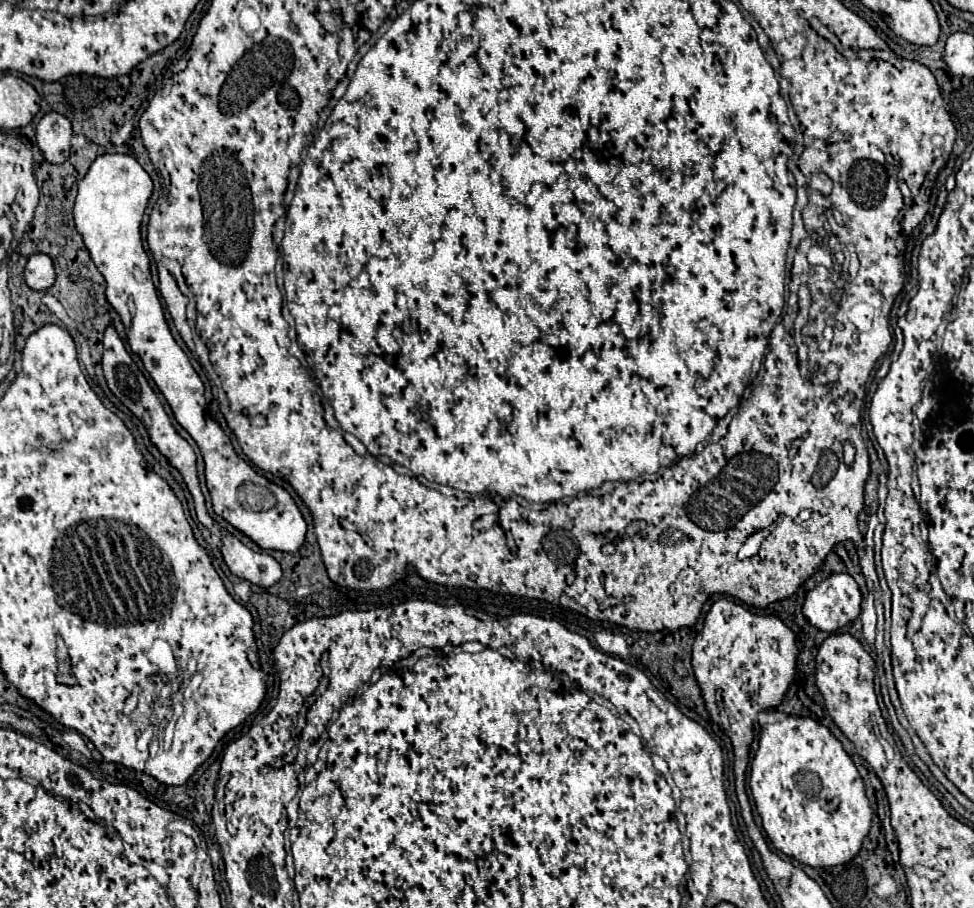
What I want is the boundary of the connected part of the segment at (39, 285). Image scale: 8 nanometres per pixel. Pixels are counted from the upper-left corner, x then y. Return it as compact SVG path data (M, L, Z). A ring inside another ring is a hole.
M35 253L29 257L25 267L25 283L33 291L47 291L55 283L53 261L45 253Z

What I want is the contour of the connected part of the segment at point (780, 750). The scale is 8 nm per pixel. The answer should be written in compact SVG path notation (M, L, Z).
M785 715L781 721L761 725L759 747L751 763L749 787L763 829L767 837L771 837L773 847L803 865L821 869L849 863L861 851L861 843L871 829L873 809L855 763L843 749L841 741L813 717Z

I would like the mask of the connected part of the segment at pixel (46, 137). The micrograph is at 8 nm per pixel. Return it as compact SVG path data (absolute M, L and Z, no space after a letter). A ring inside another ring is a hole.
M47 113L37 125L37 145L47 163L67 161L71 147L71 123L59 113Z

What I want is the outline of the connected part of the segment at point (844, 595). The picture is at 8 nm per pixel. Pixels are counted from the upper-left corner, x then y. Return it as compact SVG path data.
M835 573L811 589L803 615L821 631L833 633L859 615L861 591L849 573Z

